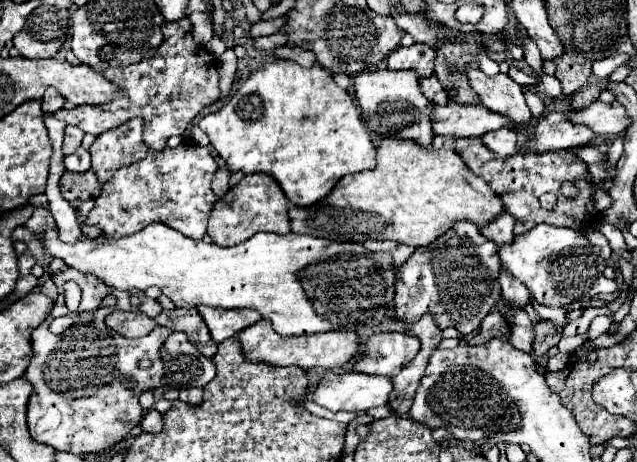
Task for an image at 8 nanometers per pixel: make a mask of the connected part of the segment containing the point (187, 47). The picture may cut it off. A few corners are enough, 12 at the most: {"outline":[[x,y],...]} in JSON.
{"outline":[[188,17],[136,65],[104,69],[122,93],[56,119],[102,135],[144,119],[152,149],[218,101],[214,55]]}

